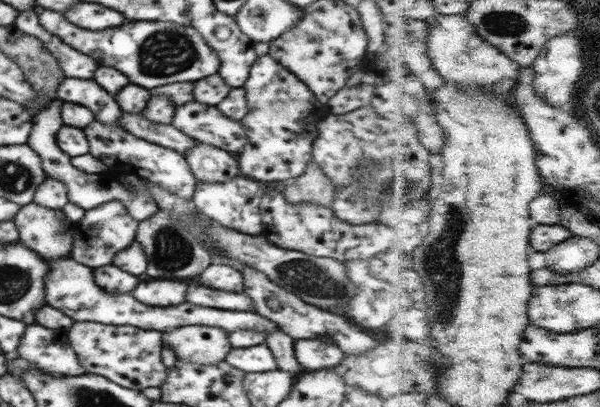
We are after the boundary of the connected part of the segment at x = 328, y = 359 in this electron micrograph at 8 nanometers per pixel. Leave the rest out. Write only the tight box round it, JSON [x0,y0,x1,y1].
[294,340,343,370]

